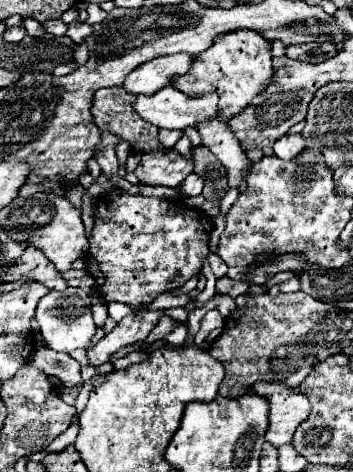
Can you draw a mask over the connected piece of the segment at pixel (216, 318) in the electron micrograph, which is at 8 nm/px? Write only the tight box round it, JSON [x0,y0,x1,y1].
[194,310,225,346]

